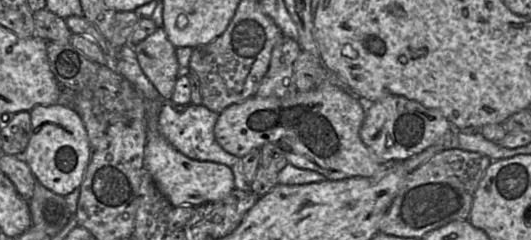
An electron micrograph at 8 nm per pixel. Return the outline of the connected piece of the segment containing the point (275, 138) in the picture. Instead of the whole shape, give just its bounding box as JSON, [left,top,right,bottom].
[214,84,457,181]

